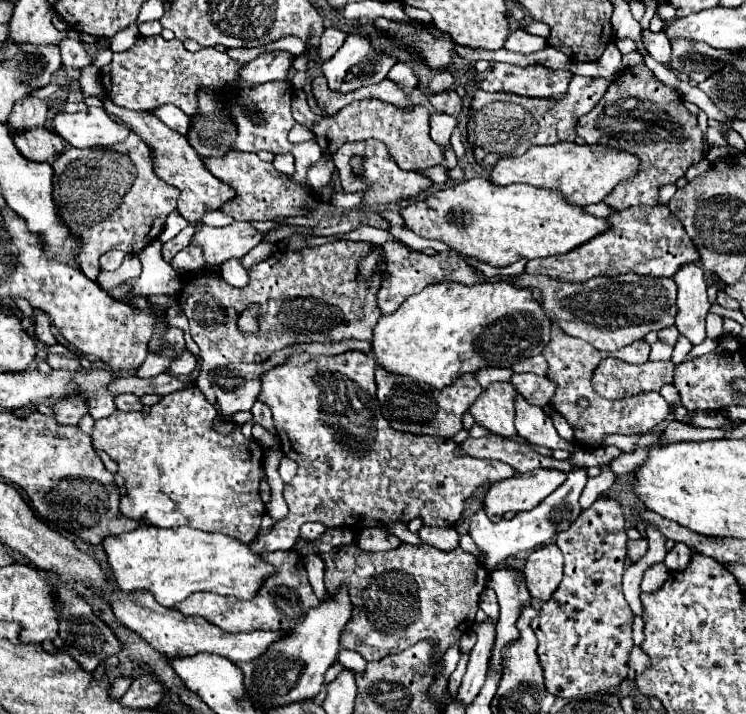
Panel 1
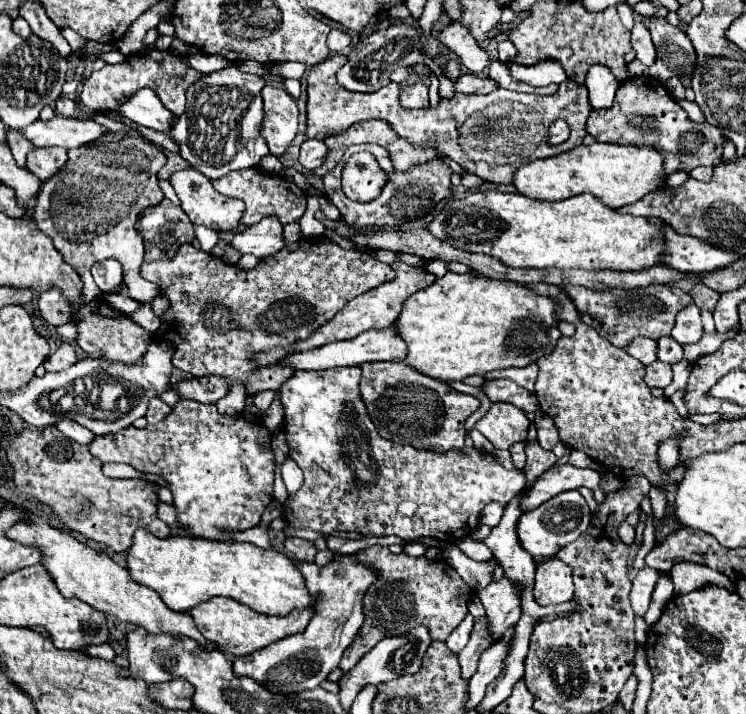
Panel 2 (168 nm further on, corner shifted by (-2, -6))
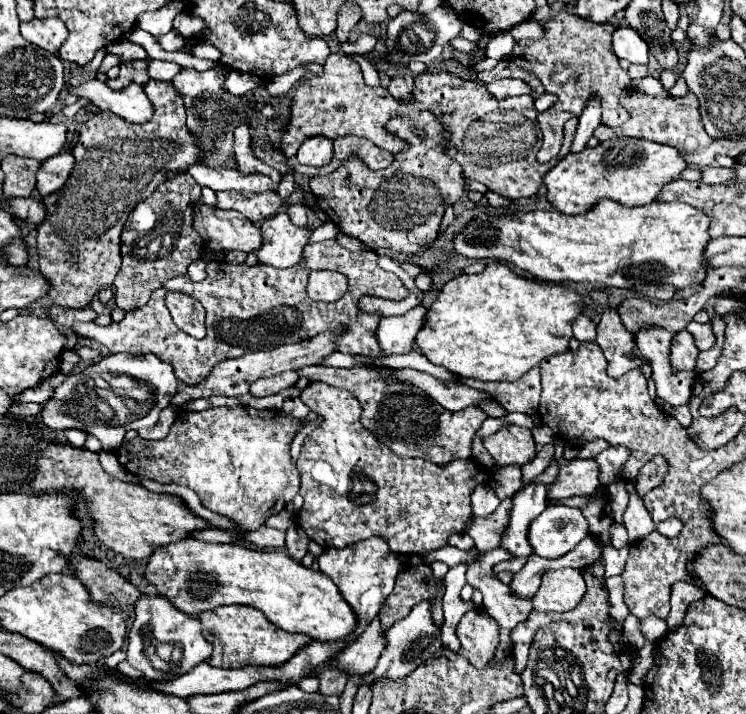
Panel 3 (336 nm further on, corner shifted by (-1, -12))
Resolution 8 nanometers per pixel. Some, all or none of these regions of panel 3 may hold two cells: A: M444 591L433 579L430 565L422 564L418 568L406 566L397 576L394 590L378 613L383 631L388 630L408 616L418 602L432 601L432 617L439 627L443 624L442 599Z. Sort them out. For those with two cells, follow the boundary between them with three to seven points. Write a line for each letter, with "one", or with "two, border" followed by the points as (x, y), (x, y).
A: one

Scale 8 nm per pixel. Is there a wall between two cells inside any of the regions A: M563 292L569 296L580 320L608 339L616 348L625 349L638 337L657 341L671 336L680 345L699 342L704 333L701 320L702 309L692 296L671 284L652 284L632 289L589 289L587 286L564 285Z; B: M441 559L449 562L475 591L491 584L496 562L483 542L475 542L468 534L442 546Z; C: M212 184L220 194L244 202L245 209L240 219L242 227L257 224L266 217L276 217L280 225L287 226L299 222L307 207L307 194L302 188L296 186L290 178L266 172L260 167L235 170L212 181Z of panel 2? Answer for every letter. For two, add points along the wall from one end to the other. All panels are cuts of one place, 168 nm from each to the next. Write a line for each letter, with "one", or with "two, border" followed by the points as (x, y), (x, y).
A: two, border (692, 300), (675, 316), (674, 324), (671, 327), (671, 335)
B: two, border (455, 541), (468, 556), (476, 561), (492, 560)
C: one

